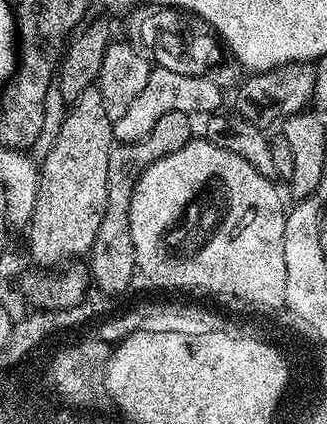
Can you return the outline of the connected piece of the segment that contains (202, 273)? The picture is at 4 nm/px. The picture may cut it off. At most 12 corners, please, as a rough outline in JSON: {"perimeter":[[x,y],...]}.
{"perimeter":[[195,136],[135,181],[157,287],[285,296],[288,211]]}

